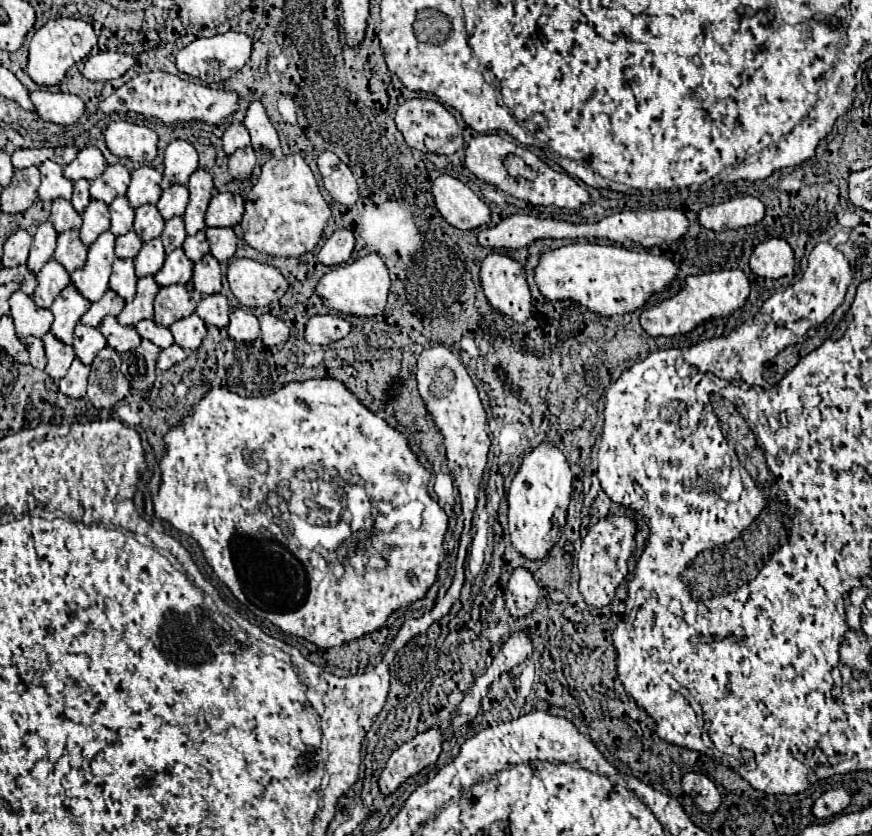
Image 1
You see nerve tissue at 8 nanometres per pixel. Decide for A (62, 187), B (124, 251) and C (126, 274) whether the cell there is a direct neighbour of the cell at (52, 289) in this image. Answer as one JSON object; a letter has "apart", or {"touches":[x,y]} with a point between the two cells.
{"A":"apart","B":"apart","C":"apart"}

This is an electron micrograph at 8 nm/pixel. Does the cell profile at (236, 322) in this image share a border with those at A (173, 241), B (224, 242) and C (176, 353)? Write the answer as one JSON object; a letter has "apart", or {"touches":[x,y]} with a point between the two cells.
{"A":"apart","B":"apart","C":"apart"}

